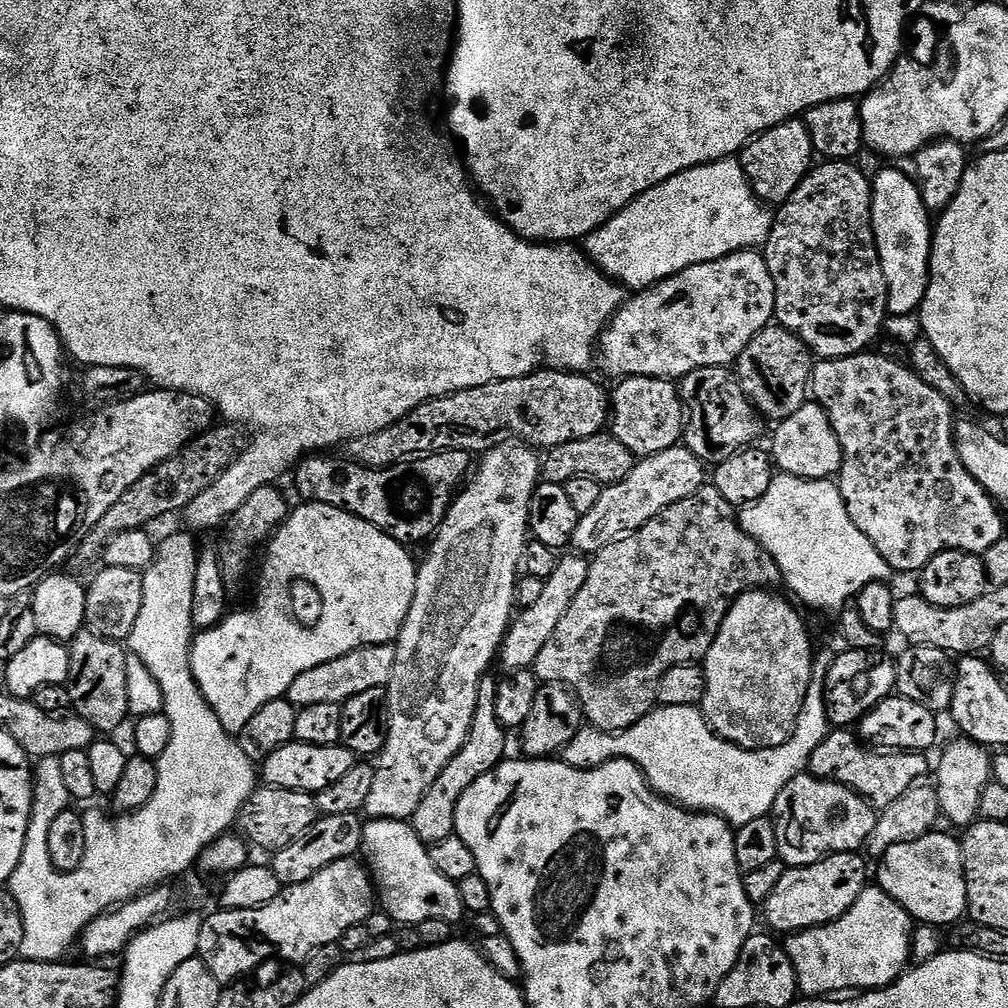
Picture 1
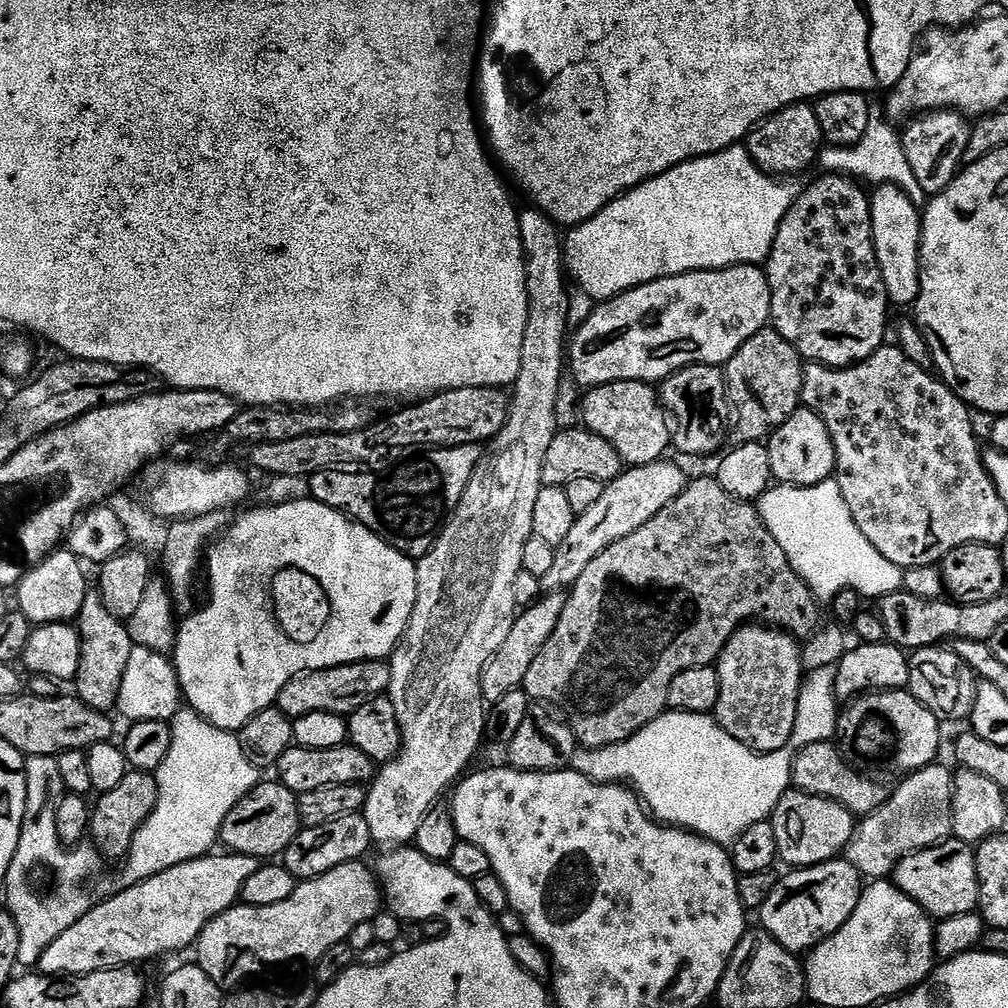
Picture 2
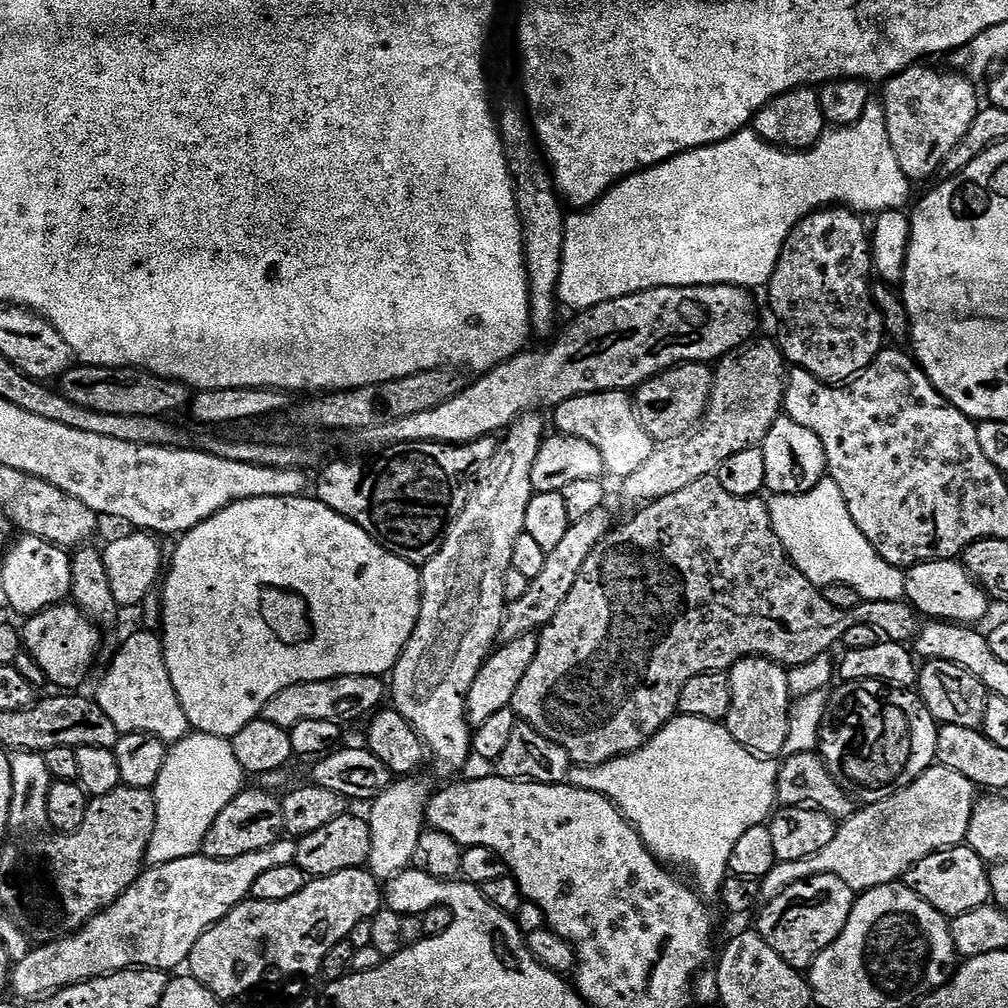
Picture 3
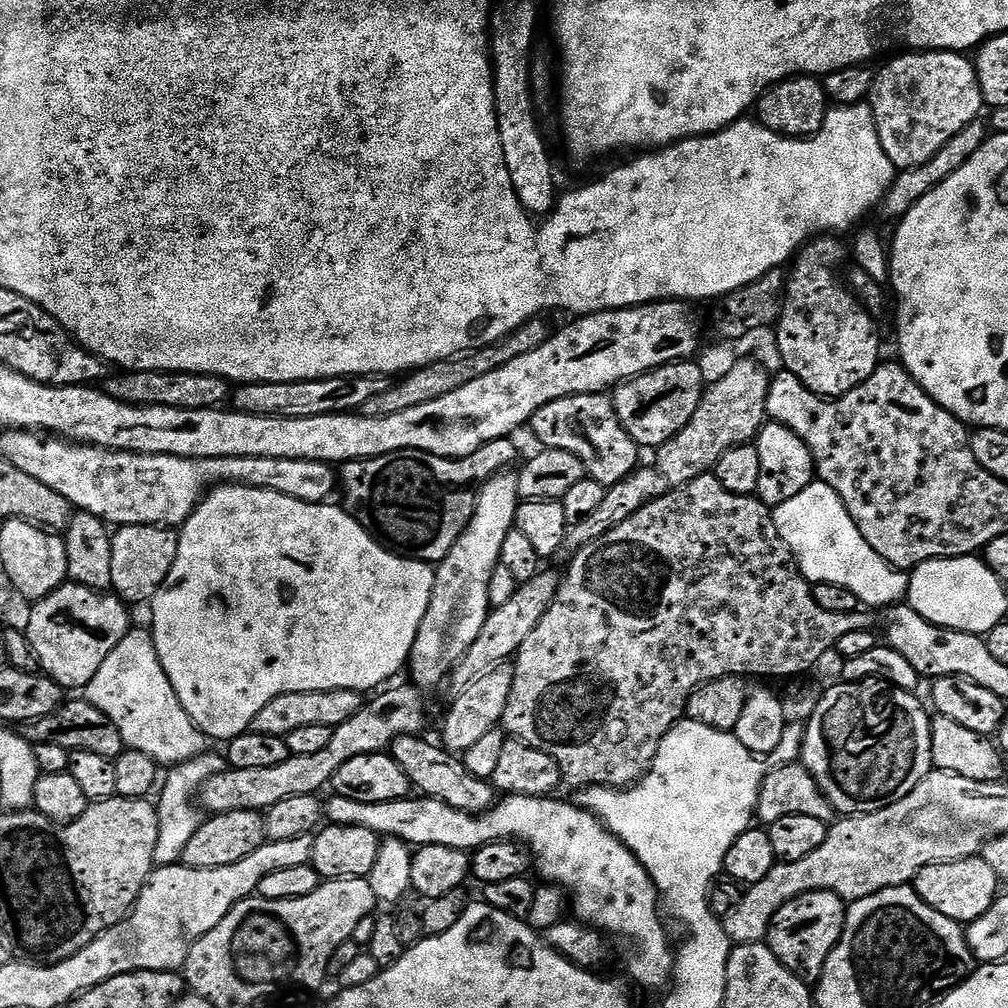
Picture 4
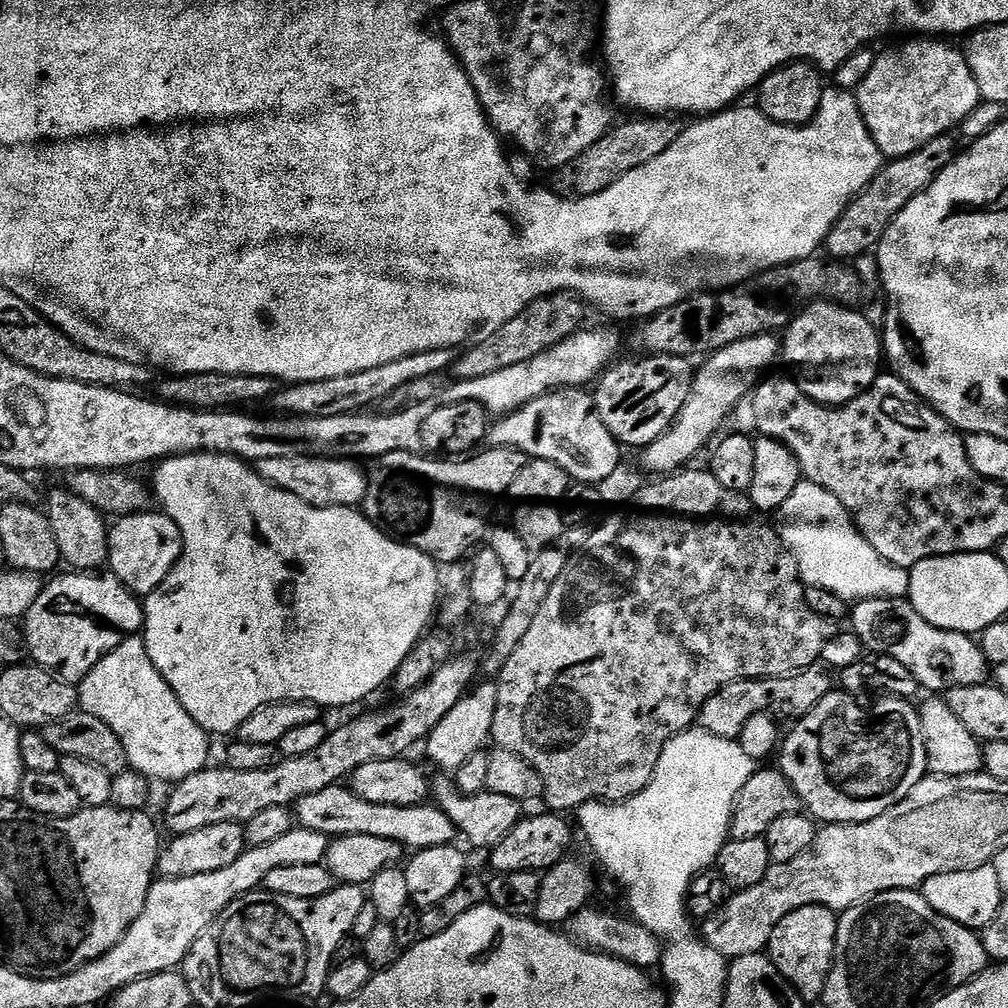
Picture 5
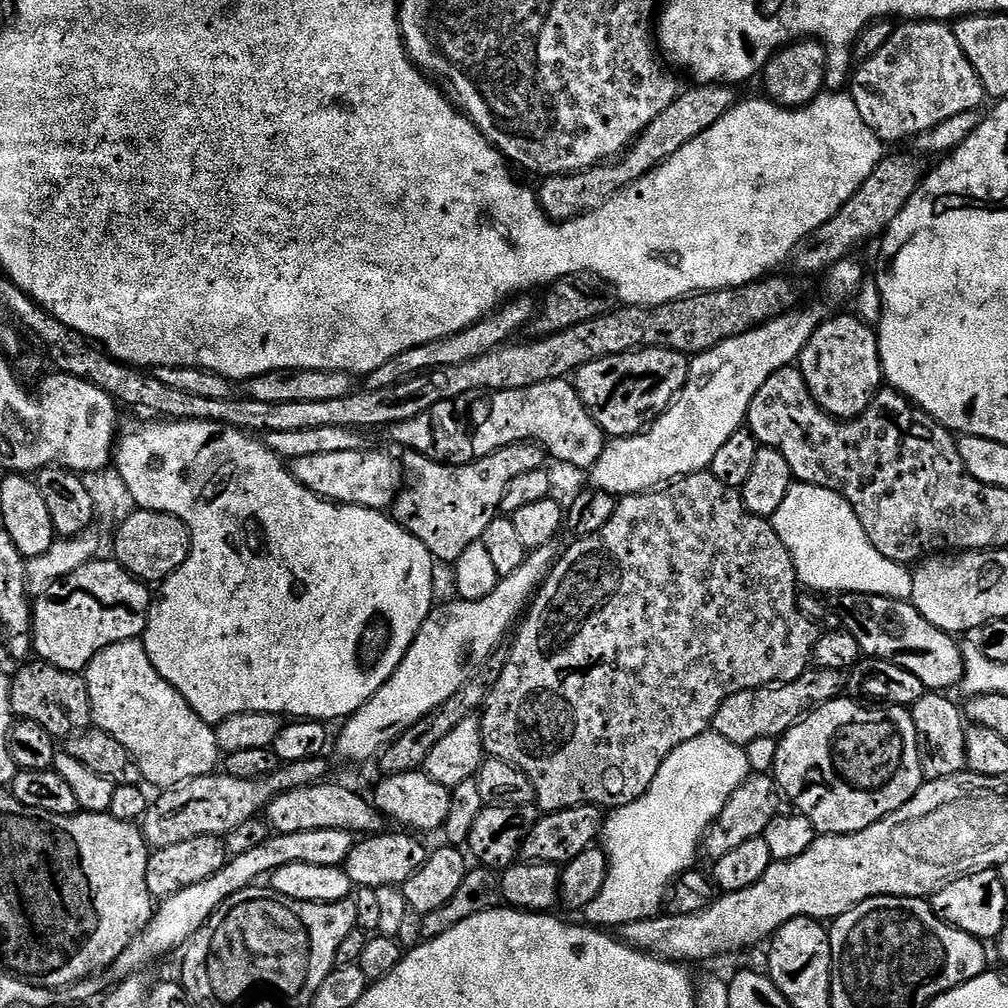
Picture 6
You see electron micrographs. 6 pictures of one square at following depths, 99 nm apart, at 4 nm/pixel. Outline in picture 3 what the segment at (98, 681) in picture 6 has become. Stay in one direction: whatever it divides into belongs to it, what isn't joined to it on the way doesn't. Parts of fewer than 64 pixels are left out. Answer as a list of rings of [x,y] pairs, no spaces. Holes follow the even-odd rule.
[[[136,632],[125,638],[112,665],[105,670],[94,699],[98,706],[102,706],[102,710],[106,710],[110,722],[114,722],[121,734],[154,734],[171,746],[190,731],[186,710],[182,710],[182,702],[178,702],[174,682],[170,682],[170,670],[166,670],[164,641],[157,633],[155,636],[152,632]]]

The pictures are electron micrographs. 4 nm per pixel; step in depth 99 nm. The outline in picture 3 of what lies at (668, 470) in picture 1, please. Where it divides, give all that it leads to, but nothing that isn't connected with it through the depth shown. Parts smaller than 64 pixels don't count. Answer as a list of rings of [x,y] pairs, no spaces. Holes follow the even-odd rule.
[[[607,507],[599,508],[594,510],[594,514],[582,518],[582,522],[568,525],[562,542],[558,542],[558,546],[554,546],[554,550],[548,553],[546,566],[542,566],[542,574],[528,581],[528,589],[522,598],[507,605],[506,615],[500,627],[501,641],[522,638],[531,632],[539,633],[544,625],[552,621],[554,614],[558,614],[558,606],[562,606],[566,594],[570,594],[574,578],[578,578],[578,570],[582,570],[582,562],[590,558],[594,546],[598,546],[598,542],[602,542],[602,538],[606,538],[614,527],[614,521],[608,511]]]

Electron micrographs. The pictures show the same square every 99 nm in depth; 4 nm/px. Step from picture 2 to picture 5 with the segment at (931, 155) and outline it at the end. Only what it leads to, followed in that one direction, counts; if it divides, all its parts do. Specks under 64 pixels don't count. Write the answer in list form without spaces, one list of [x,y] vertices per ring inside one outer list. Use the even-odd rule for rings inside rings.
[[[908,38],[901,48],[892,48],[889,52],[880,52],[876,57],[873,69],[855,88],[854,95],[862,118],[874,138],[880,153],[885,158],[897,160],[922,150],[926,142],[934,138],[947,136],[959,129],[960,123],[982,102],[978,82],[970,70],[968,60],[959,47],[951,48],[951,43],[940,38]]]

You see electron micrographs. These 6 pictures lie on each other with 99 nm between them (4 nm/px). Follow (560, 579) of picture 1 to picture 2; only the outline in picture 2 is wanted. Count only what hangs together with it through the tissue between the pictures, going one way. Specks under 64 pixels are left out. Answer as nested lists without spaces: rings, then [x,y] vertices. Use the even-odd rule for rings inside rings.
[[[546,594],[517,615],[516,621],[510,626],[510,634],[506,634],[506,642],[498,646],[498,650],[484,667],[482,694],[489,705],[497,704],[499,700],[506,698],[506,694],[523,685],[534,658],[538,658],[538,654],[542,654],[542,646],[550,642],[550,634],[554,634],[554,626],[558,626],[558,618],[562,618],[562,610],[567,601],[567,595]]]

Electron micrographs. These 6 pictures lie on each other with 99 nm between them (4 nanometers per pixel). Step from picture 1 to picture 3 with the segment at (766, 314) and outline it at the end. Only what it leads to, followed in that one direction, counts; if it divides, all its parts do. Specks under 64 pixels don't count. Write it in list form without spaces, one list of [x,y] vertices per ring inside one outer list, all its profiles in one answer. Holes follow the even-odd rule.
[[[715,284],[714,286],[686,286],[685,288],[651,288],[638,294],[614,298],[598,306],[581,311],[568,332],[555,337],[556,344],[539,360],[531,350],[525,350],[504,364],[491,368],[469,383],[450,402],[414,418],[402,418],[393,424],[375,429],[374,436],[388,444],[412,446],[417,442],[438,444],[469,444],[483,436],[503,433],[513,420],[536,410],[539,404],[555,406],[582,392],[614,392],[632,390],[651,376],[675,368],[677,364],[716,362],[728,352],[753,339],[756,328],[756,304],[747,288]]]

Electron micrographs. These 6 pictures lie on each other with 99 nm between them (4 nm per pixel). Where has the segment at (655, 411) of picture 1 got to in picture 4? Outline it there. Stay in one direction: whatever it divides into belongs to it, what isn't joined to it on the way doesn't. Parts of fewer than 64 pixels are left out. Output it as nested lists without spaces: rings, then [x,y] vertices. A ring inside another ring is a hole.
[[[591,392],[546,402],[546,406],[542,406],[533,414],[531,428],[544,448],[566,450],[566,454],[574,454],[574,458],[582,462],[585,473],[591,479],[602,482],[607,489],[637,471],[641,463],[641,449],[630,438],[630,434],[626,434],[616,413],[616,407],[604,394]]]

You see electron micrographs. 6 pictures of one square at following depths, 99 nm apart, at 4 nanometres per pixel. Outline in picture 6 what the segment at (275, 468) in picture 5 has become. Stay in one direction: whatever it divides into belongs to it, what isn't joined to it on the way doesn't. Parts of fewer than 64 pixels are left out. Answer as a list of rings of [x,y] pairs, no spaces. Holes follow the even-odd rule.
[[[355,448],[354,450],[342,450],[338,454],[309,454],[306,458],[291,461],[290,471],[297,482],[306,486],[306,490],[310,490],[334,504],[353,504],[359,508],[374,508],[377,510],[391,509],[392,501],[395,500],[402,487],[401,461],[399,459],[395,460],[392,456],[387,456],[384,452],[364,451]]]

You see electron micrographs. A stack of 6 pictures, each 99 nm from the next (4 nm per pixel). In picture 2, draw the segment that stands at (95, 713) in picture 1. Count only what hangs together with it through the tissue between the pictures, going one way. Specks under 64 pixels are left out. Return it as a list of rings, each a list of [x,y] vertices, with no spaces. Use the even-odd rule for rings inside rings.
[[[89,590],[86,594],[86,602],[82,602],[78,631],[80,657],[78,674],[74,681],[75,695],[79,696],[82,702],[86,702],[86,706],[99,712],[111,713],[118,702],[122,674],[126,674],[126,662],[130,662],[130,654],[134,647],[127,623],[110,614],[110,610],[106,610],[106,602],[102,602],[99,591]]]

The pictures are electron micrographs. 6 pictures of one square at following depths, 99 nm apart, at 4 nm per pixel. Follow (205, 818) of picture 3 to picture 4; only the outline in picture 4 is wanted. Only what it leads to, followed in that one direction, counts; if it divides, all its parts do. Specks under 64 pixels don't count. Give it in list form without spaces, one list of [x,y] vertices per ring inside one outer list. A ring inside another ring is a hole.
[[[201,754],[195,756],[193,760],[187,760],[181,764],[175,765],[168,777],[163,777],[162,787],[159,789],[158,811],[160,814],[160,833],[158,834],[158,846],[154,850],[156,864],[163,866],[165,864],[175,864],[183,857],[186,850],[186,842],[198,830],[202,822],[202,812],[197,804],[197,796],[200,787],[212,776],[225,771],[226,760],[223,755],[208,756]]]

